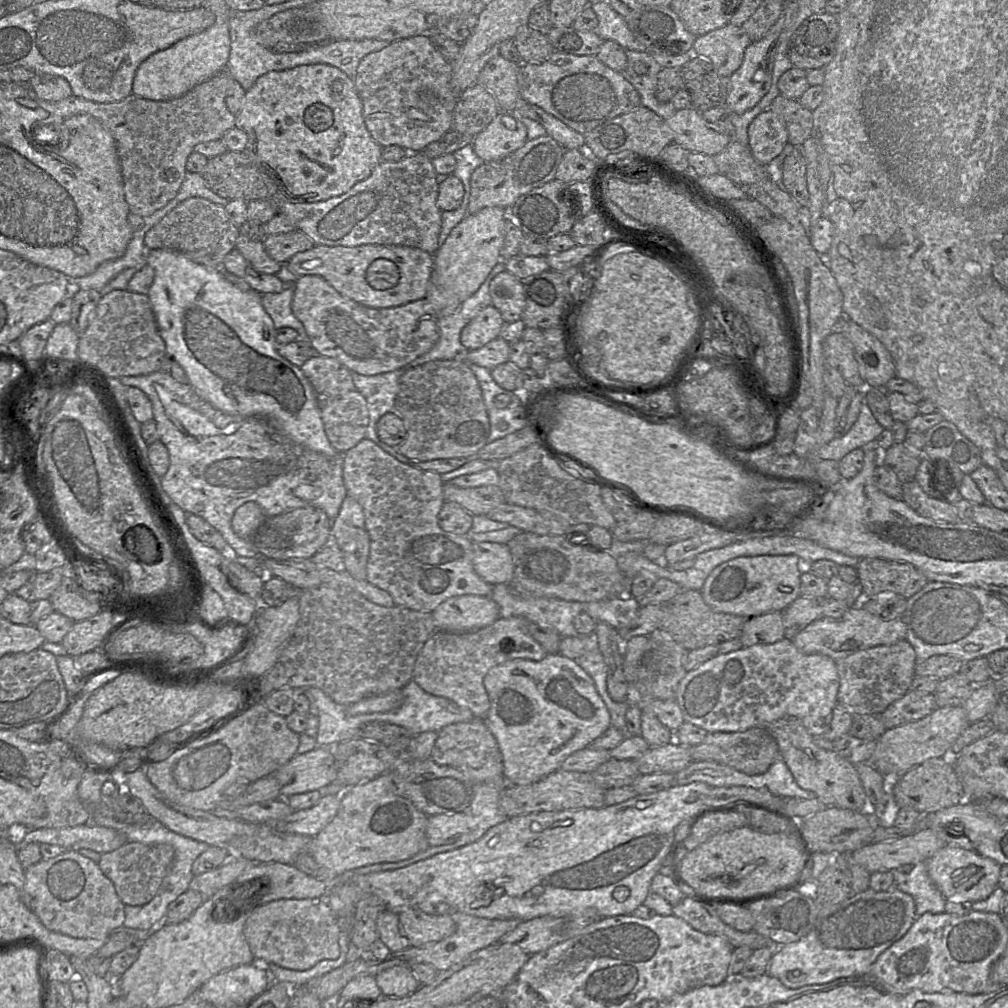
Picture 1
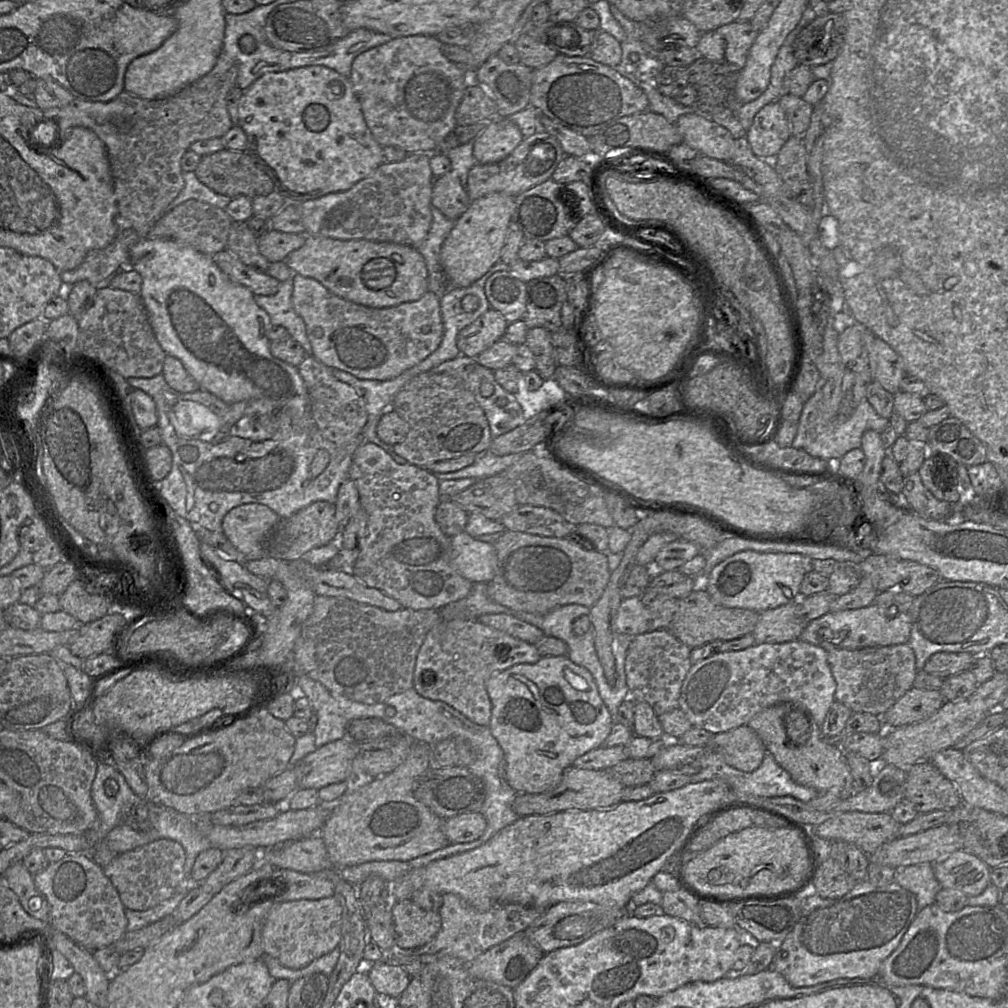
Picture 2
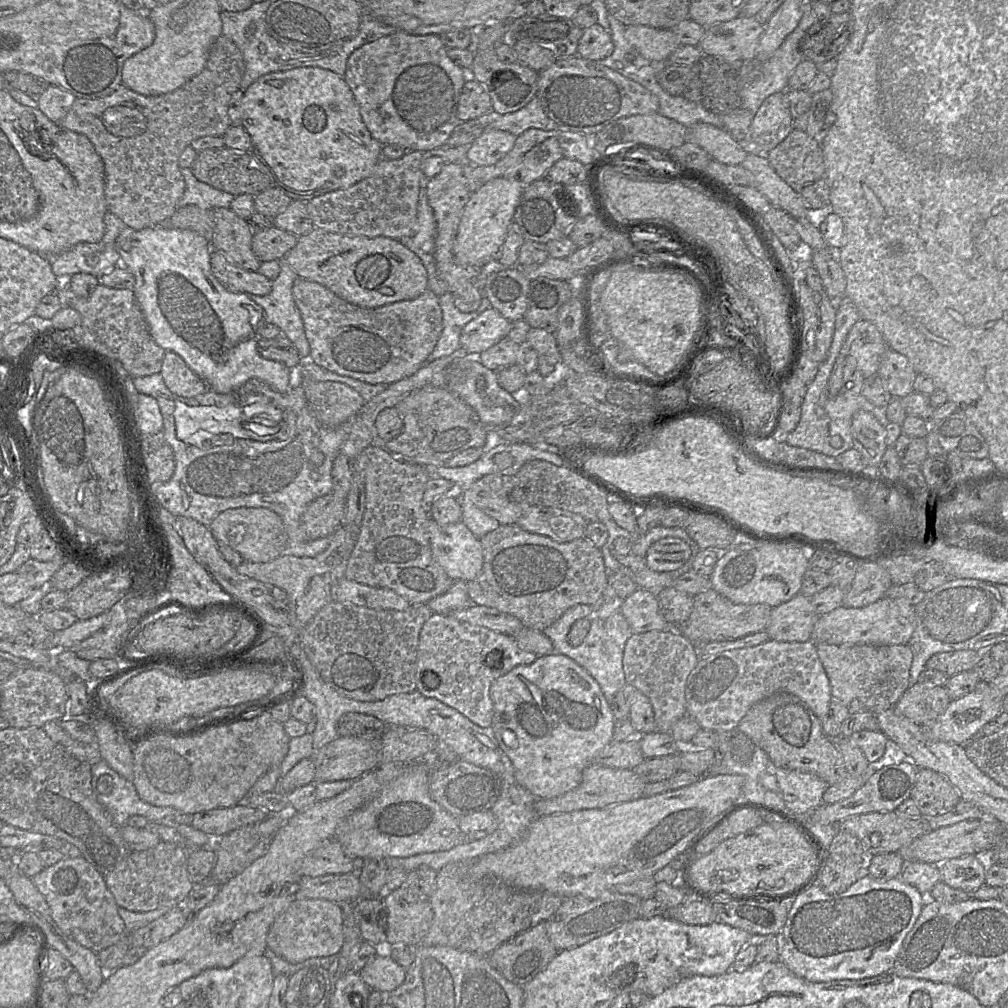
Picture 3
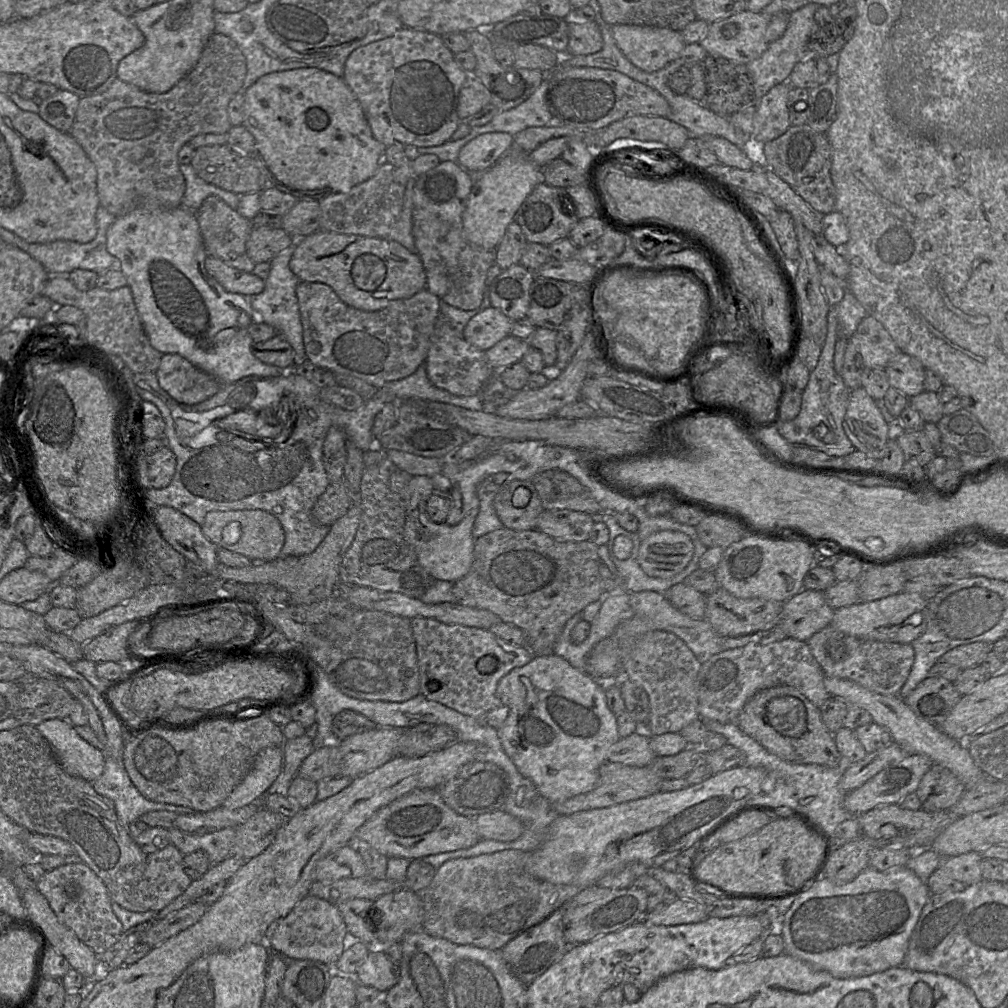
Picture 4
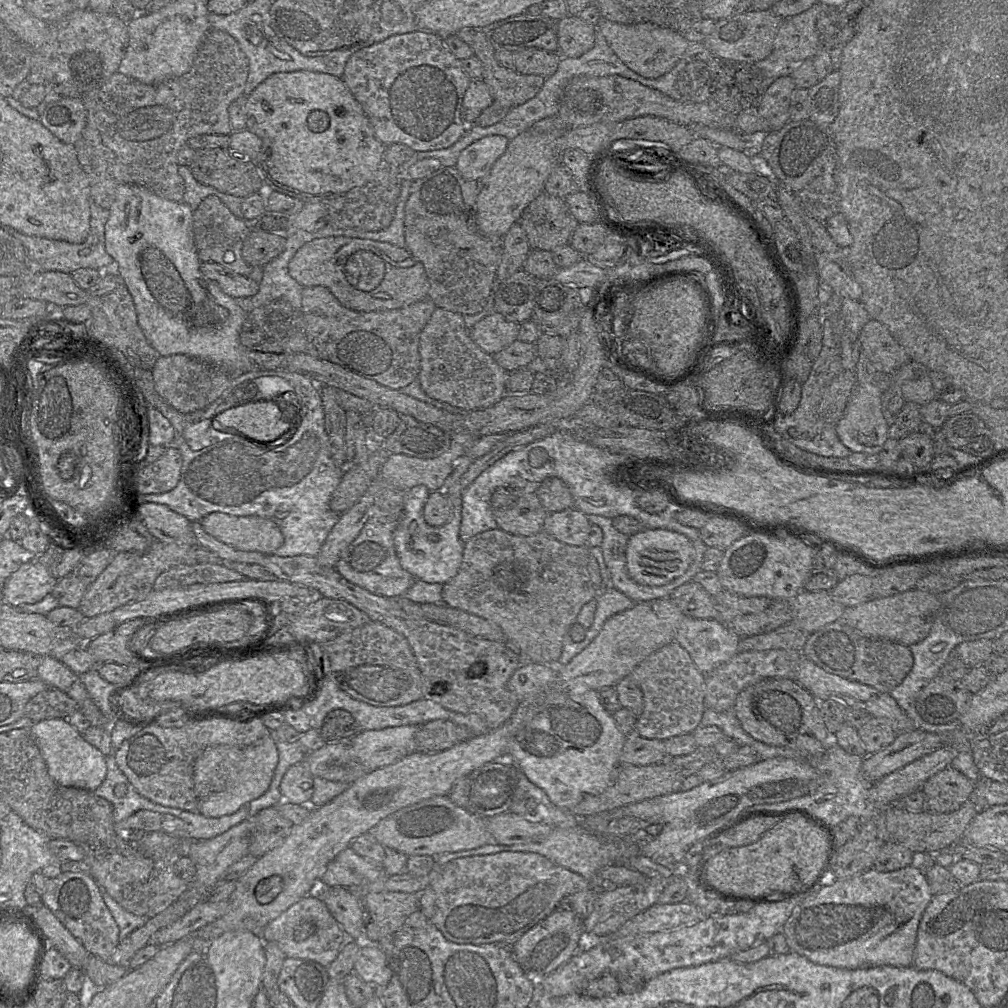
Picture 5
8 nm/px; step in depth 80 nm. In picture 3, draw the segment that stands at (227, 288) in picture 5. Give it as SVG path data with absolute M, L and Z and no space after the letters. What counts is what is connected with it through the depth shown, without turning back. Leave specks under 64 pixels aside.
M211 252L210 264L214 276L232 292L264 296L272 290L270 279L257 271L236 266L221 252Z

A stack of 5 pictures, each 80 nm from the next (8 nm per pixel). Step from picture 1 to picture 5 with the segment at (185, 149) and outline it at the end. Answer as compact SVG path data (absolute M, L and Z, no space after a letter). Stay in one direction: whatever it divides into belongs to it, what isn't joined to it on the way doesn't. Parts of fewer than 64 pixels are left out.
M210 28L187 73L155 84L144 84L116 71L101 86L83 93L87 123L81 138L74 146L79 164L88 178L92 201L102 208L109 209L120 185L136 184L162 198L182 202L185 186L178 172L178 151L193 136L230 135L233 132L228 108L244 94L247 77L248 59L238 42L227 32Z

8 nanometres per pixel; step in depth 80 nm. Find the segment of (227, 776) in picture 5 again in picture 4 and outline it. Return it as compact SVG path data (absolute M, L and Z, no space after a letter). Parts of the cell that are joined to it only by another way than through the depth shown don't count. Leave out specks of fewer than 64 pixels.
M280 747L262 749L255 757L251 769L222 804L227 809L237 809L258 801L279 776L283 752Z

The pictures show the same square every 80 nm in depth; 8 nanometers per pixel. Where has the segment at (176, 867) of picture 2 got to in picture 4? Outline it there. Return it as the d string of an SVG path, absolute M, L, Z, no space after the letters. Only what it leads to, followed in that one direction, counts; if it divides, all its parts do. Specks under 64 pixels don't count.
M172 844L148 854L145 860L120 870L107 888L113 902L133 912L159 912L182 895L192 883L183 868L184 855Z

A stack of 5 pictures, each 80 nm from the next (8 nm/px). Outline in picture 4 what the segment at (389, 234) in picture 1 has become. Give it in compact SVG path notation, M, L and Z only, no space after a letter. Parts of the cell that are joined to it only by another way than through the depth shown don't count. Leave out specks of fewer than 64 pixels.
M410 157L401 162L381 162L371 178L354 186L349 192L331 194L319 200L320 230L388 239L388 233L399 219L406 185L412 177L413 161Z

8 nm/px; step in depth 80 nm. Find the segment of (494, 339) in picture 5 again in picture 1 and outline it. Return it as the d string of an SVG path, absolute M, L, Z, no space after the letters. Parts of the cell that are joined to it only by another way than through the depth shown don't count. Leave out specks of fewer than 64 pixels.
M493 305L483 308L461 331L460 341L464 351L478 349L499 337L504 322Z

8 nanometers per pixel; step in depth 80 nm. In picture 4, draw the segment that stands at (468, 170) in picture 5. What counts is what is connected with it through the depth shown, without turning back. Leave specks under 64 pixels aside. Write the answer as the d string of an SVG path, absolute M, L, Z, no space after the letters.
M506 132L482 134L459 152L458 164L468 172L490 169L513 145L514 136Z

